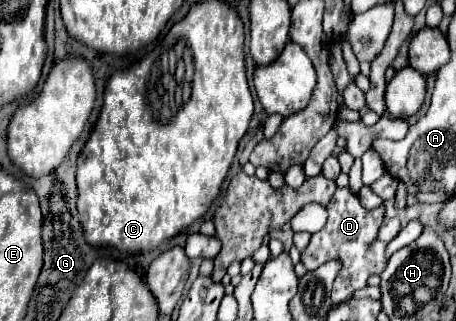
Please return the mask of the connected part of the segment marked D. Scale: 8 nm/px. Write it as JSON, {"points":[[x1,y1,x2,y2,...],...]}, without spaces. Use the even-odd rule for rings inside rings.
{"points":[[339,188,339,190,335,190,331,202,327,204,327,212,329,212,329,220,327,220,325,228,311,234,311,242,303,250,301,262,305,264,305,268,313,268,313,266,317,268,329,260,341,262,341,272,335,278,335,284,331,290,333,304,339,304,341,300,351,298,355,290,365,288,367,278,371,274,381,274,387,266,387,256,385,256,387,244,377,242,377,232,379,232,383,216,385,216,385,206,365,210,359,204,357,194,353,194,349,188]]}

